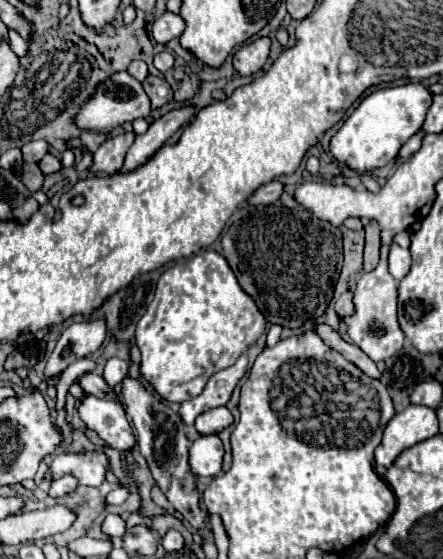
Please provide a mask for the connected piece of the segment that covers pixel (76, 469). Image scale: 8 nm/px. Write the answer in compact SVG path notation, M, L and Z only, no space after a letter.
M92 450L92 452L60 452L54 454L52 466L46 472L46 480L58 480L66 474L76 476L78 484L84 486L100 486L108 474L110 468L110 460L104 452L100 450Z

